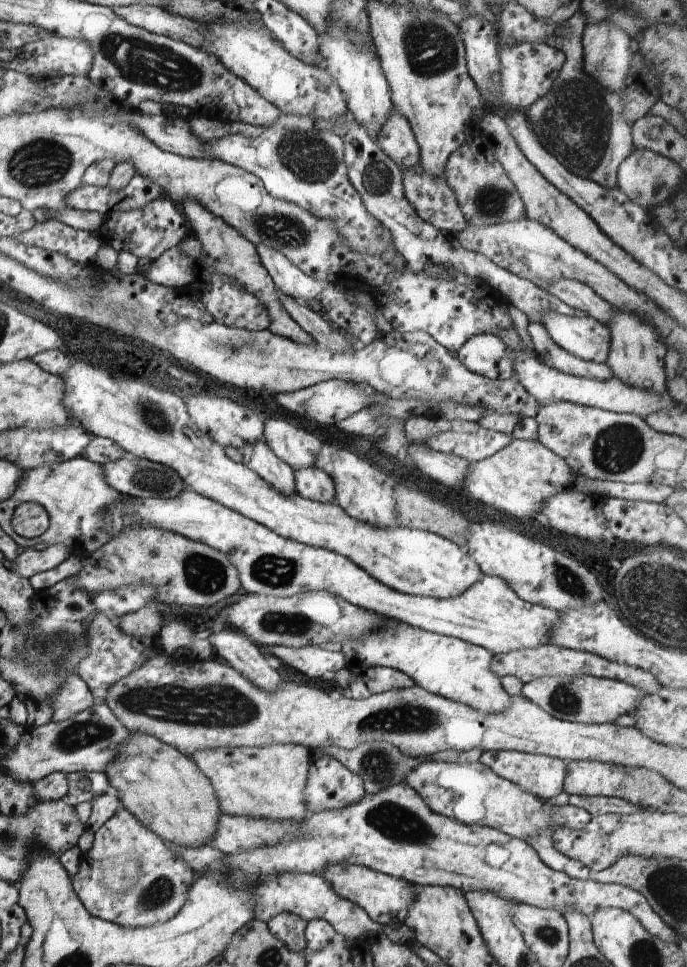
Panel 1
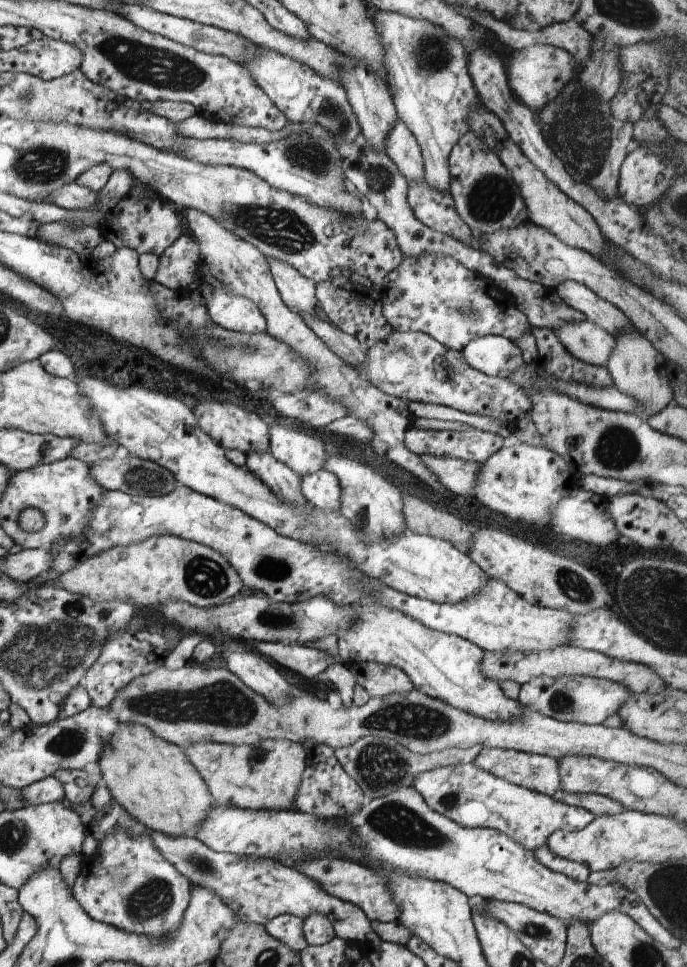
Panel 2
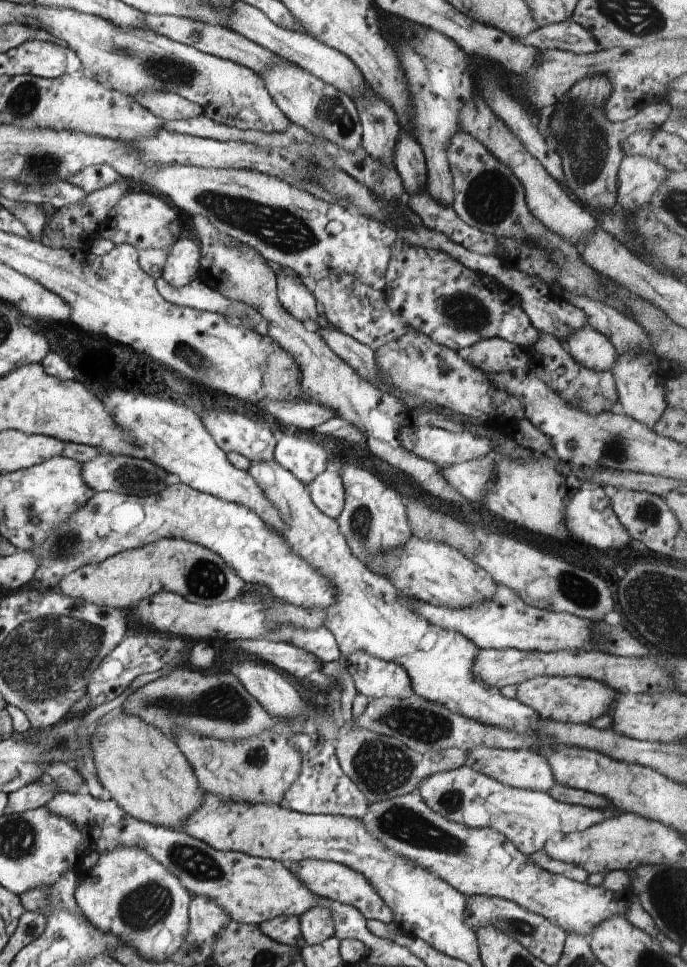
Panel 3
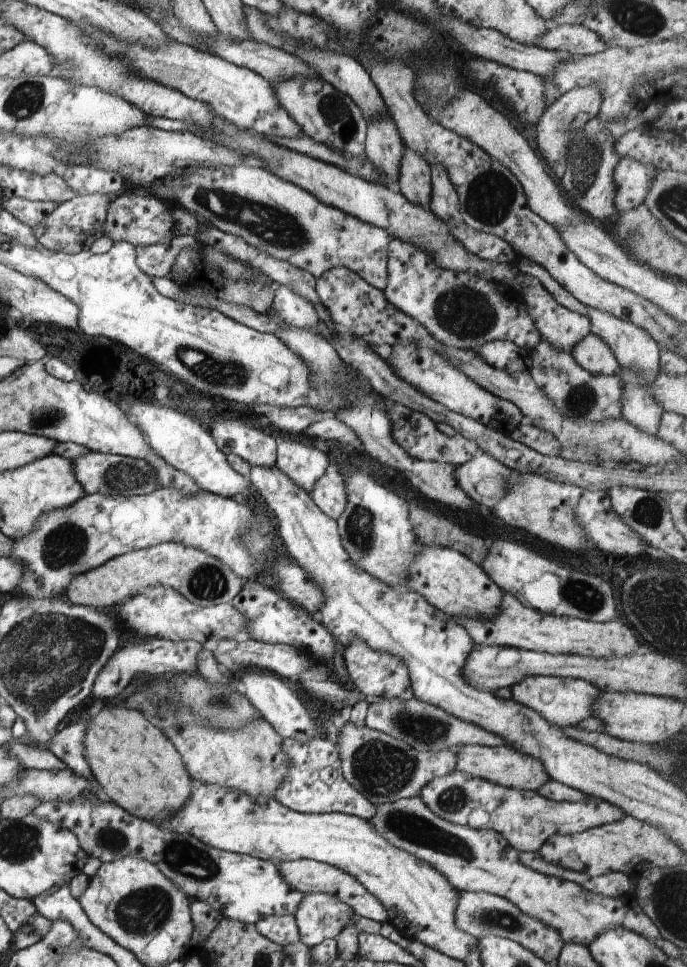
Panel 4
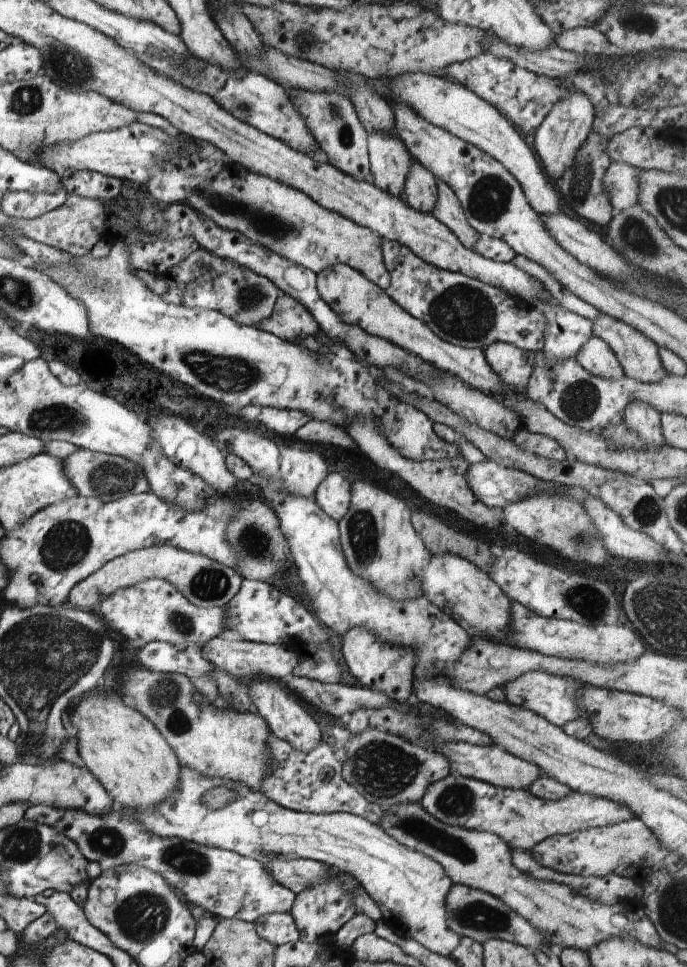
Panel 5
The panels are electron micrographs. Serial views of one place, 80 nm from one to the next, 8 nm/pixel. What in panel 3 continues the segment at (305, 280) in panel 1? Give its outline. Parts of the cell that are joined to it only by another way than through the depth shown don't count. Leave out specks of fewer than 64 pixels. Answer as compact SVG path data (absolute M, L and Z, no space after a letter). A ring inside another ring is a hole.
M274 266L274 270L276 297L283 310L296 321L314 321L319 310L312 293L300 282L296 274L287 274L277 266Z

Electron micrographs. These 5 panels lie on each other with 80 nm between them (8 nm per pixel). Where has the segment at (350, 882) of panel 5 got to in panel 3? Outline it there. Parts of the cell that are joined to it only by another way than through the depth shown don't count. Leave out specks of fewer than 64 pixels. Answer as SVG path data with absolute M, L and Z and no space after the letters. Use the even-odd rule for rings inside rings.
M321 905L310 906L297 918L305 945L314 945L334 936L334 922L327 907Z

